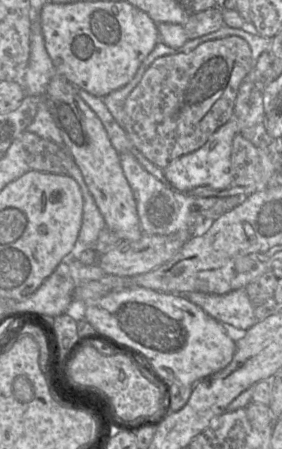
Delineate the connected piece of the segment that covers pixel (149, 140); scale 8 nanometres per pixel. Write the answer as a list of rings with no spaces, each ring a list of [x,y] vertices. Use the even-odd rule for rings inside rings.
[[[239,36],[209,40],[188,53],[157,58],[131,91],[124,105],[124,130],[138,151],[162,170],[175,159],[201,148],[211,135],[234,117],[239,87],[254,67],[248,42]]]

